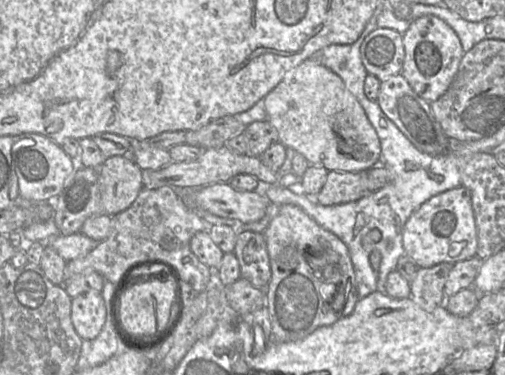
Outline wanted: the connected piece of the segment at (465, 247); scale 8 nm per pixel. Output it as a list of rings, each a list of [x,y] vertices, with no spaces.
[[[461,185],[430,198],[407,220],[402,240],[405,255],[410,257],[419,268],[430,268],[440,263],[455,264],[476,256],[478,237],[471,192]]]

